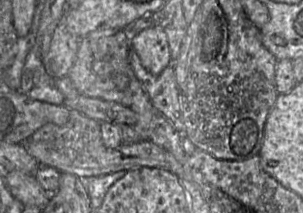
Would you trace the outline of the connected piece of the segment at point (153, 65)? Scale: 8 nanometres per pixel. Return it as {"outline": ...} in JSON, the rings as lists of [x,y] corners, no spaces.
{"outline":[[[152,26],[131,34],[130,46],[137,53],[142,66],[153,75],[159,75],[173,63],[168,37],[162,28]]]}

